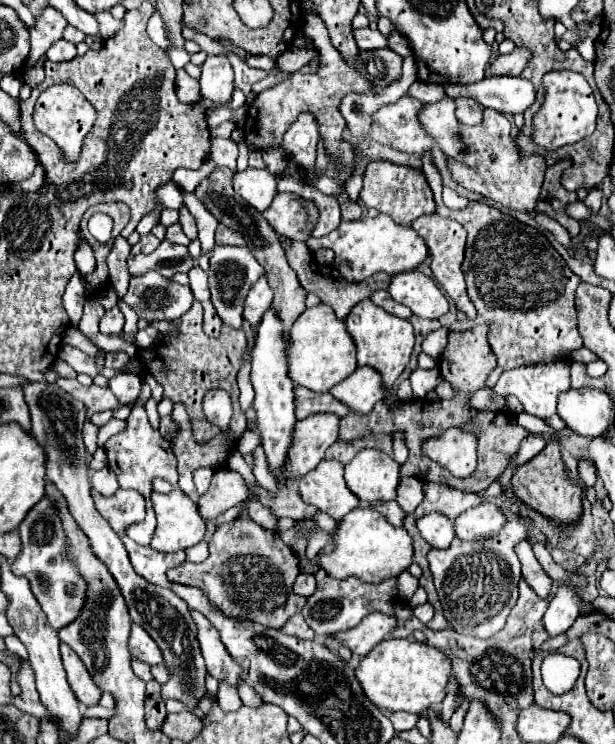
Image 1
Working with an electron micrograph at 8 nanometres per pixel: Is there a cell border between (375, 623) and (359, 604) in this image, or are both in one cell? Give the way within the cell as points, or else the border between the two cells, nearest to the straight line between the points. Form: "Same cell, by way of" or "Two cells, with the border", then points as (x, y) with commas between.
Two cells, with the border (329, 639), (332, 635), (338, 635), (339, 632), (346, 632), (355, 628), (357, 624), (360, 624), (373, 612), (381, 612), (381, 614), (395, 617)

